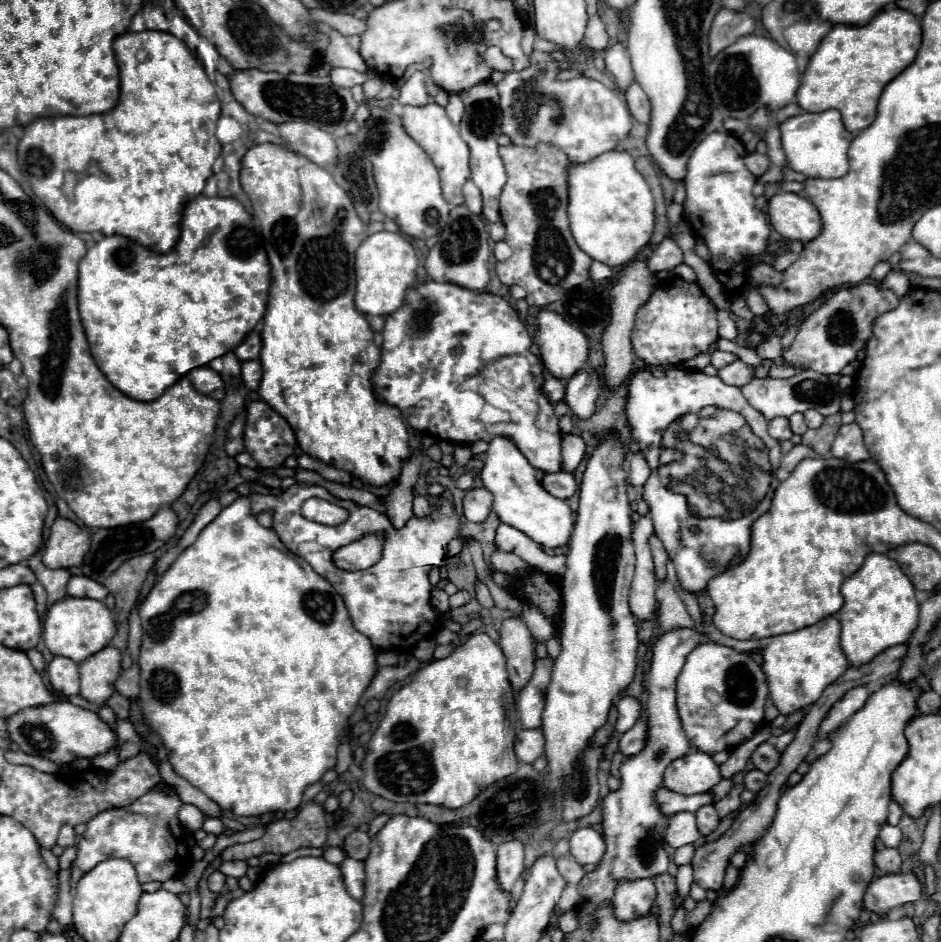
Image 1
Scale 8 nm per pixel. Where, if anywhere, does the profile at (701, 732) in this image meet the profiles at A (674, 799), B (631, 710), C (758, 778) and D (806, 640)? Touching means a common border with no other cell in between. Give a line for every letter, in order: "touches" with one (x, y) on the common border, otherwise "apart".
A: apart
B: apart
C: apart
D: touches (766, 681)

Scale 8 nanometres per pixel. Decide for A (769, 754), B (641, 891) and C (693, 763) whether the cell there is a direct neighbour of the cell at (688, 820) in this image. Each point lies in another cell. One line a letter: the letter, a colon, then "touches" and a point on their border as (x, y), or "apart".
A: apart
B: apart
C: apart

